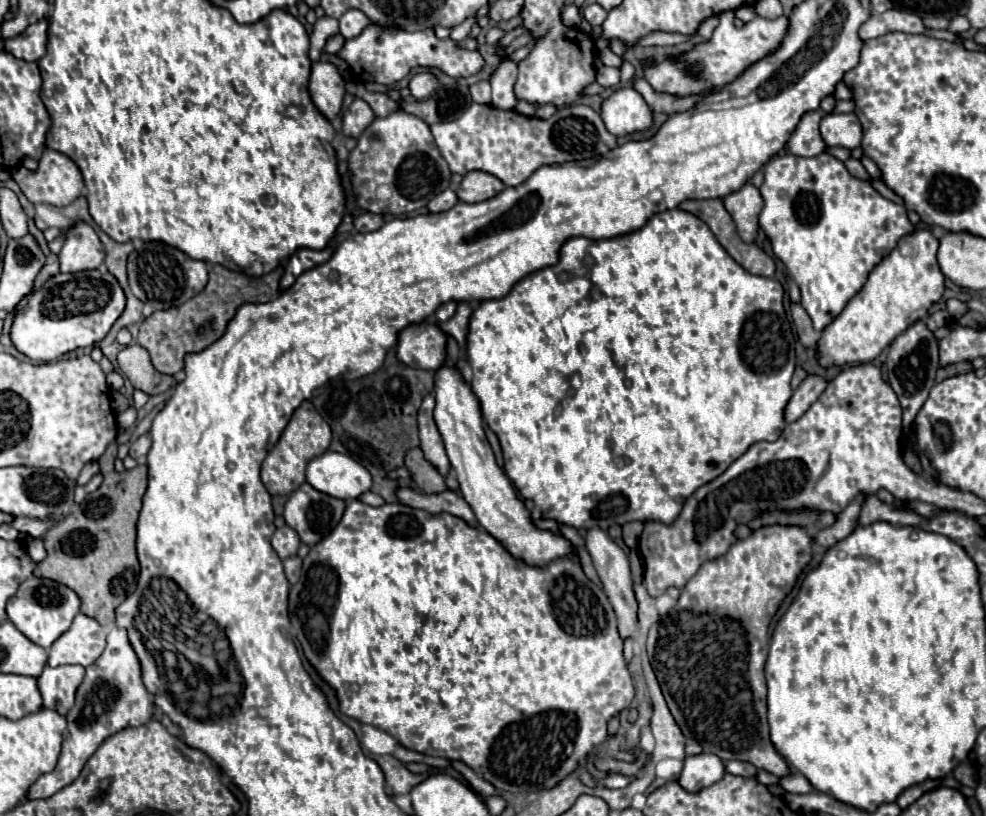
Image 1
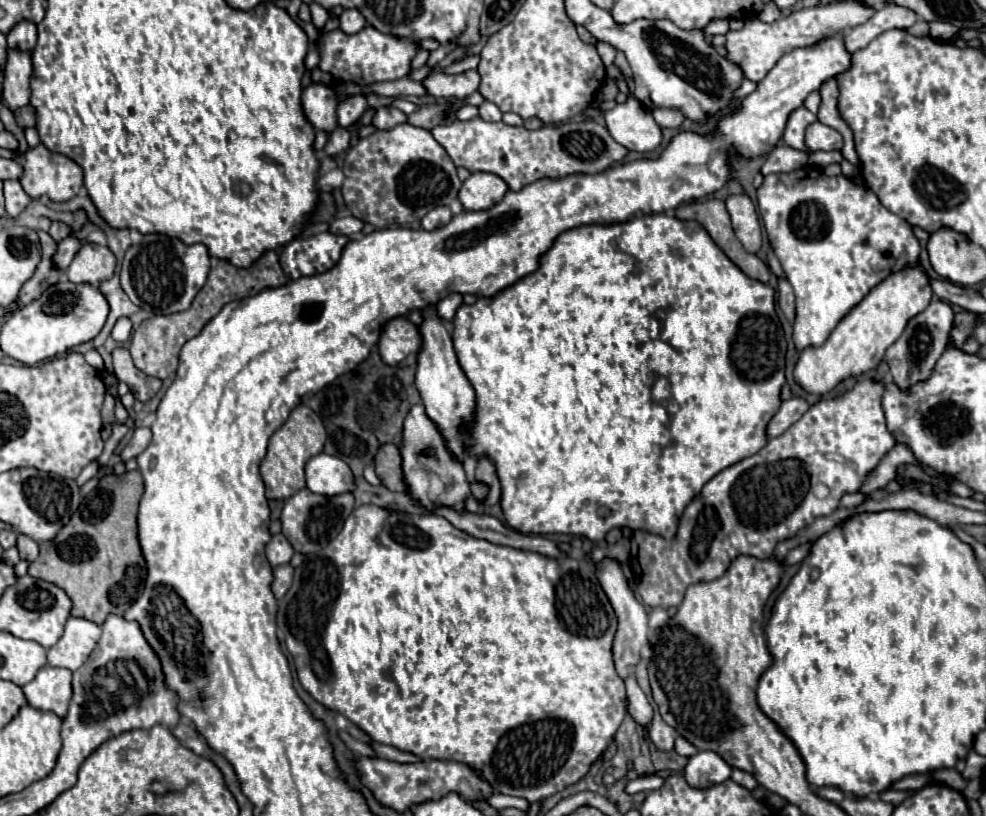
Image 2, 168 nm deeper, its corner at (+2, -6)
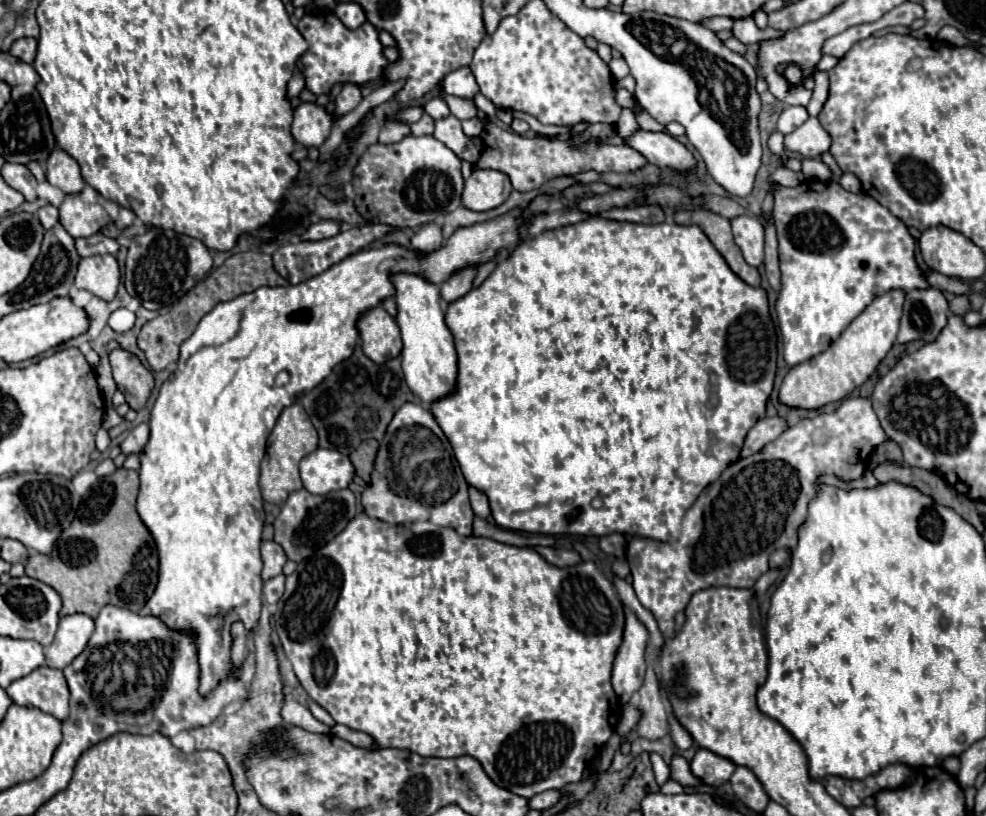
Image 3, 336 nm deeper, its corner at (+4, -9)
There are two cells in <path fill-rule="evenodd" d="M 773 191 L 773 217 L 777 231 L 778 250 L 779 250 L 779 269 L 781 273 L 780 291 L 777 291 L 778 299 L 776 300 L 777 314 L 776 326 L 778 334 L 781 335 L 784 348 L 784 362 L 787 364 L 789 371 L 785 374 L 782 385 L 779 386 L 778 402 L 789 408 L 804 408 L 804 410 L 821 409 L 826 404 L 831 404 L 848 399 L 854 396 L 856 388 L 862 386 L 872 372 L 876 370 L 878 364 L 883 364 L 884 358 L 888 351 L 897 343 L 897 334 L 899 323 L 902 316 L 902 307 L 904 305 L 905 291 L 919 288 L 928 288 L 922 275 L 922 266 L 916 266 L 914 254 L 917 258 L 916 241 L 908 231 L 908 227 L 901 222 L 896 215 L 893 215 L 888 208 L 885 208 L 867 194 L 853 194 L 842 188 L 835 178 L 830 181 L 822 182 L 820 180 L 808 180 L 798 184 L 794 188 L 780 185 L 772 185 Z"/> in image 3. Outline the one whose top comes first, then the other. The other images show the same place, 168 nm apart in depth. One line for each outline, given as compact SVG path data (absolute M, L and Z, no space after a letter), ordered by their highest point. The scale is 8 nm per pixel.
M835 178L830 181L808 180L794 188L772 185L773 217L777 231L780 291L777 291L776 326L784 348L788 369L825 352L840 337L854 318L858 317L874 297L889 290L928 288L922 266L916 266L916 241L908 227L867 194L853 194L842 188Z
M889 290L874 297L825 352L789 369L779 386L778 402L789 408L816 410L854 396L854 390L872 376L878 364L883 364L888 351L897 343L904 298L905 290Z

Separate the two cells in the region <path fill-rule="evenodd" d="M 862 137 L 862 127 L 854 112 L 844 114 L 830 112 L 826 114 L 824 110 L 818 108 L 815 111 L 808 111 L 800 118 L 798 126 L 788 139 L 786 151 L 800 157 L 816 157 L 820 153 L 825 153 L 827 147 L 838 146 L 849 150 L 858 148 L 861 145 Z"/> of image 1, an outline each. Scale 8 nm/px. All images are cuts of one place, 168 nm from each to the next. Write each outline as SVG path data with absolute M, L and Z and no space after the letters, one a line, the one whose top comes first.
M818 108L801 117L788 139L786 151L800 157L816 157L825 153L827 146L820 136L819 126L821 119L826 115L824 110Z
M830 112L820 121L820 136L827 147L845 147L853 150L861 145L863 131L854 112L835 114Z

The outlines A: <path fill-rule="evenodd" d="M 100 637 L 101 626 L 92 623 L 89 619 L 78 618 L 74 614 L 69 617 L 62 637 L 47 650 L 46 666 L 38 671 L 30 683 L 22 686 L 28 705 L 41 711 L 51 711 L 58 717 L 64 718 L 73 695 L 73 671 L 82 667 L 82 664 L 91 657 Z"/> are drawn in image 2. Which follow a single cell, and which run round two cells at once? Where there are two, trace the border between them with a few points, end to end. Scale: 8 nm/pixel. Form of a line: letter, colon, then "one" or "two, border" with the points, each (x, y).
A: two, border (47, 663), (49, 666), (68, 668), (72, 672)

